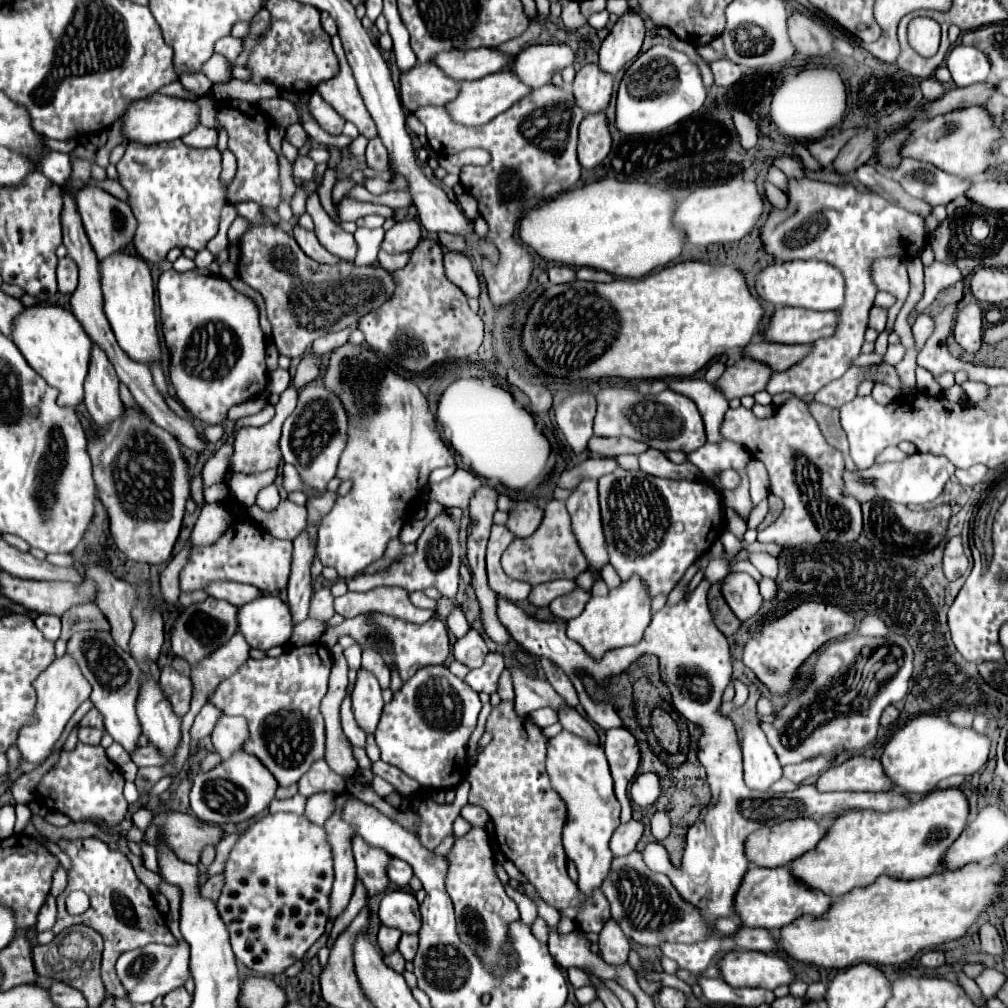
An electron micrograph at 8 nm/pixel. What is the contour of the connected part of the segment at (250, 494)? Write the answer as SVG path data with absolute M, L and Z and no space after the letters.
M266 470L266 472L260 472L260 474L256 474L256 476L254 476L254 474L250 474L250 476L232 474L232 476L226 478L226 480L228 480L226 484L228 484L228 488L230 488L230 494L232 494L238 502L242 502L242 504L246 504L246 506L252 506L252 504L256 502L258 492L260 492L262 488L274 484L276 476L278 476L276 470Z

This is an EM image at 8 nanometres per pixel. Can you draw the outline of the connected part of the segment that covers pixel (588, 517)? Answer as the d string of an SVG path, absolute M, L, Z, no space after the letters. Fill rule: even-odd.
M582 480L566 500L566 508L572 516L572 532L588 568L600 572L608 564L608 552L604 544L596 486L596 480Z

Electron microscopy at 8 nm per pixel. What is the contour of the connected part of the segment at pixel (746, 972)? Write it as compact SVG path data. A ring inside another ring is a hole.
M734 950L722 956L720 974L732 988L766 988L774 990L780 984L794 982L794 972L788 962L774 954Z

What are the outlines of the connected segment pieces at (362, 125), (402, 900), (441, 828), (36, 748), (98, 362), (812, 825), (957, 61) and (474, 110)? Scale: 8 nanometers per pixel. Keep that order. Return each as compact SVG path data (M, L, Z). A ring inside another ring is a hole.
M338 34L332 36L332 47L336 56L338 56L338 62L340 62L340 70L334 78L330 80L324 80L316 86L316 92L322 94L322 98L334 106L334 110L356 124L356 128L360 130L360 134L364 134L366 138L374 138L376 136L376 124L374 120L370 118L362 98L360 98L360 92L358 92L358 86L352 78L352 70L348 66L348 62L345 56L344 48Z
M408 890L388 892L380 902L378 916L384 926L398 928L404 934L418 934L422 926L418 900Z
M462 782L460 788L456 788L454 804L436 804L430 798L422 800L418 808L420 824L416 828L418 828L418 840L428 850L434 850L448 834L452 834L452 822L460 816L460 808L468 802L468 792L470 782Z
M66 652L64 656L56 658L42 674L40 678L34 680L34 688L36 688L36 694L38 694L38 704L36 704L36 718L38 722L28 726L26 730L20 730L20 736L18 736L18 748L22 752L22 758L26 762L32 762L32 764L38 764L42 762L54 742L60 738L64 726L68 724L68 720L72 718L72 714L76 712L76 708L90 698L90 692L92 692L92 686L86 682L86 678L82 676L80 668L76 666L76 660Z
M96 344L90 354L90 368L84 382L84 404L96 426L104 428L108 422L122 416L122 400L118 396L118 376L104 354Z
M798 818L798 820L784 820L776 826L770 828L760 828L756 832L752 832L746 842L746 858L750 862L754 862L756 866L764 866L764 868L778 868L778 866L788 866L792 860L800 858L800 854L812 850L812 846L816 846L816 842L826 834L826 828L818 826L814 820L808 818Z
M954 46L946 58L948 70L956 86L970 86L978 82L986 82L990 76L990 62L984 52L974 46Z
M496 72L488 74L488 78L472 80L472 82L460 82L460 92L454 100L446 102L446 112L448 116L462 126L482 126L488 124L492 118L496 118L500 112L508 110L516 100L520 100L524 94L528 94L528 86L524 86L516 76L510 72Z

